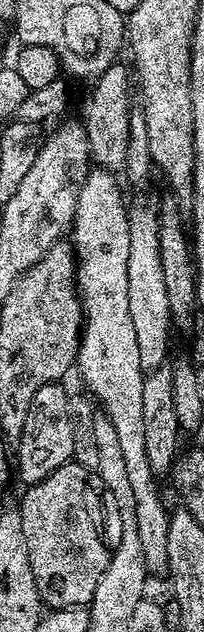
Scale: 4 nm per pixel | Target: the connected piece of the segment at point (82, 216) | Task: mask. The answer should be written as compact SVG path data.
M93 167L89 171L88 177L84 179L84 183L80 186L80 193L78 194L78 202L76 203L76 219L72 222L70 229L70 243L75 249L76 260L76 290L80 295L81 306L84 310L84 326L80 333L80 352L76 356L75 367L80 368L80 376L84 379L84 384L93 392L91 395L98 401L100 399L99 407L102 409L103 415L110 418L110 422L114 422L114 431L118 433L118 443L122 449L122 455L126 461L126 471L130 477L130 486L134 489L134 515L138 518L138 539L142 542L142 554L146 558L146 566L149 573L153 577L164 576L168 571L168 554L166 552L166 534L168 530L168 518L170 515L169 505L164 505L164 500L160 497L160 488L158 485L158 478L154 474L154 470L150 468L150 461L146 458L146 430L142 423L142 386L144 385L144 377L146 375L142 362L138 358L138 342L134 335L134 325L130 319L130 297L128 280L126 278L126 266L130 262L130 226L128 225L128 208L124 204L124 196L120 193L120 188L116 185L117 177L109 172L106 168Z

